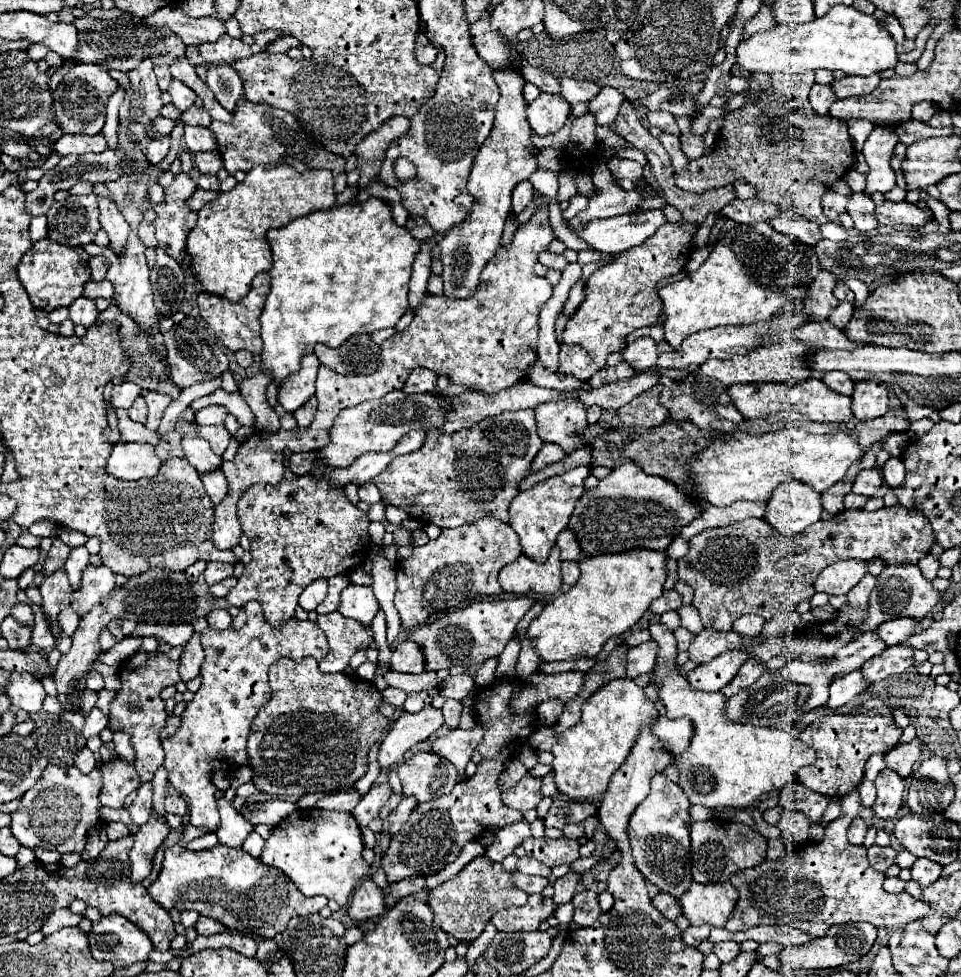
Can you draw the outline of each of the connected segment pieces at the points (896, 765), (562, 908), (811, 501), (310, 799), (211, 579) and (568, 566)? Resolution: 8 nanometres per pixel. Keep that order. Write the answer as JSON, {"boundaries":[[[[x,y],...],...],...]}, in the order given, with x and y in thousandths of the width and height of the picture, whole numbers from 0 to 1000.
{"boundaries":[[[[950,756],[946,760],[938,760],[933,763],[929,769],[921,771],[921,781],[925,787],[931,787],[938,795],[948,793],[952,779],[958,773],[958,756]]],[[[586,924],[586,926],[580,926],[578,930],[578,941],[582,943],[582,947],[590,947],[596,939],[596,926],[594,924]]],[[[817,492],[809,503],[804,503],[794,531],[800,533],[813,548],[827,550],[842,537],[850,535],[854,525],[854,507],[846,498],[834,492]]],[[[355,808],[349,809],[348,811],[344,812],[338,812],[338,811],[334,811],[334,812],[327,812],[327,813],[319,813],[316,814],[309,822],[308,824],[310,825],[310,828],[323,828],[323,827],[327,827],[329,821],[340,815],[343,813],[351,813],[355,811]]],[[[215,576],[215,582],[213,582],[213,595],[215,599],[224,599],[236,591],[242,589],[242,576]]],[[[586,574],[584,576],[584,584],[586,584],[586,597],[590,599],[598,599],[602,593],[602,580],[596,574]]]]}

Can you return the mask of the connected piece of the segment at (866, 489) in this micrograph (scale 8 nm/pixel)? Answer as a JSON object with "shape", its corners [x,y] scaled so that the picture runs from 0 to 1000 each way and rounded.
{"shape":[[[896,480],[890,486],[886,503],[894,505],[894,507],[900,507],[900,509],[906,509],[906,507],[913,505],[913,501],[917,498],[917,494],[919,494],[919,490],[917,490],[917,486],[915,486],[913,480]]]}

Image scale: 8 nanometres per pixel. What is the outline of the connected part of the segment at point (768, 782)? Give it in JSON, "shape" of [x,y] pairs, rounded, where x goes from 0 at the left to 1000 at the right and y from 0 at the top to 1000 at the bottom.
{"shape":[[[688,636],[675,640],[677,654],[686,658],[686,672],[682,681],[680,699],[688,703],[686,715],[694,724],[694,734],[717,734],[721,738],[721,754],[717,767],[709,775],[702,775],[707,787],[707,806],[721,824],[734,824],[738,828],[781,826],[794,812],[813,810],[827,797],[827,791],[848,779],[848,767],[840,765],[819,748],[802,744],[786,744],[759,738],[754,734],[754,713],[750,707],[734,709],[713,703],[713,693],[707,691],[702,681],[704,656]]]}

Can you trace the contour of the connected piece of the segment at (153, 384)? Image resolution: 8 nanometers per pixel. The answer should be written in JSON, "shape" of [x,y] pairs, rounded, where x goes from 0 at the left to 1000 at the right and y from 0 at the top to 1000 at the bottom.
{"shape":[[[118,304],[113,308],[113,314],[101,322],[99,333],[122,331],[126,353],[130,353],[130,365],[134,365],[134,382],[130,384],[130,390],[138,390],[151,400],[168,400],[178,408],[184,408],[188,396],[180,390],[168,390],[168,382],[172,382],[174,372],[168,369],[168,365],[159,365],[159,361],[155,361],[151,345],[143,345],[143,333],[138,333],[138,327],[122,316],[122,308],[118,308]]]}

